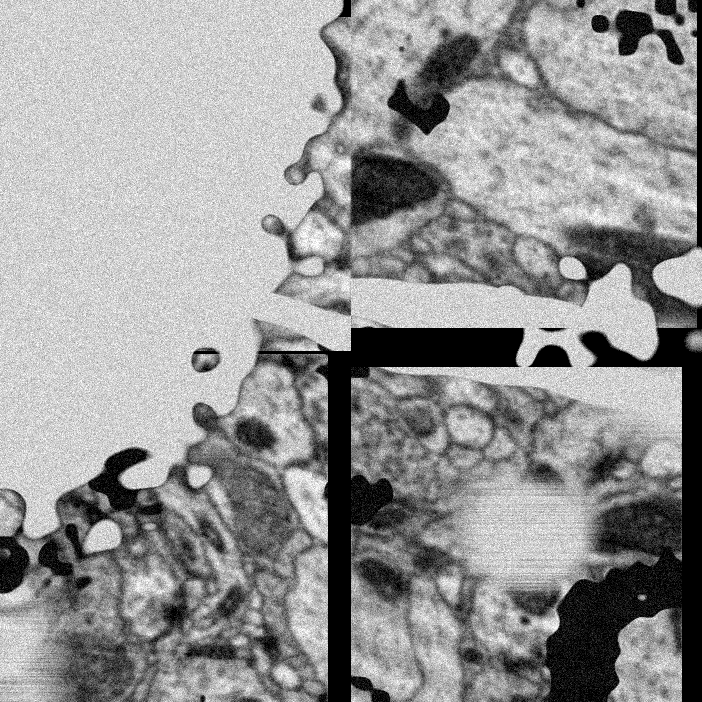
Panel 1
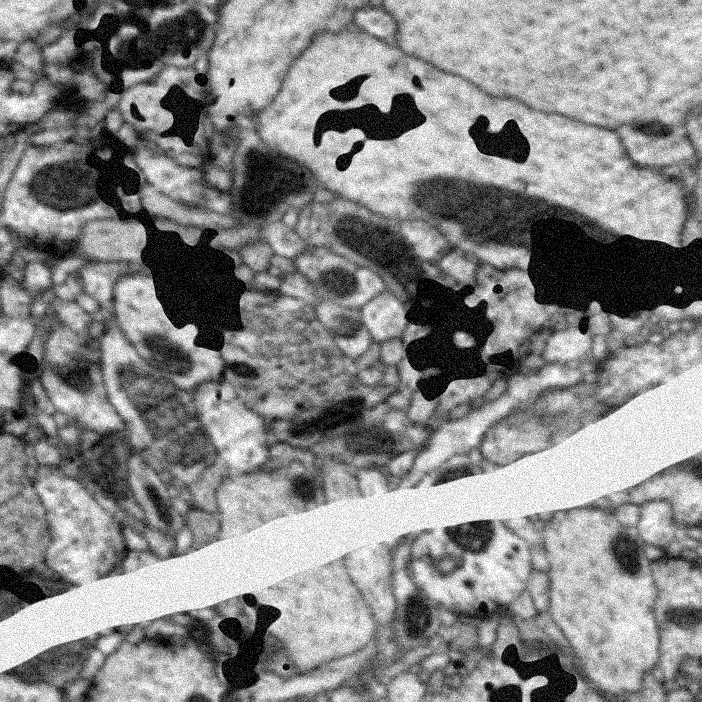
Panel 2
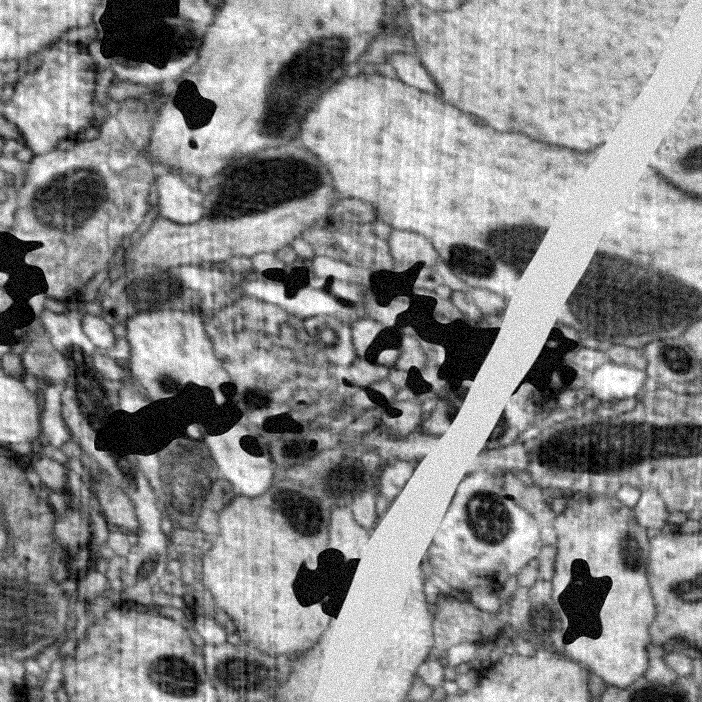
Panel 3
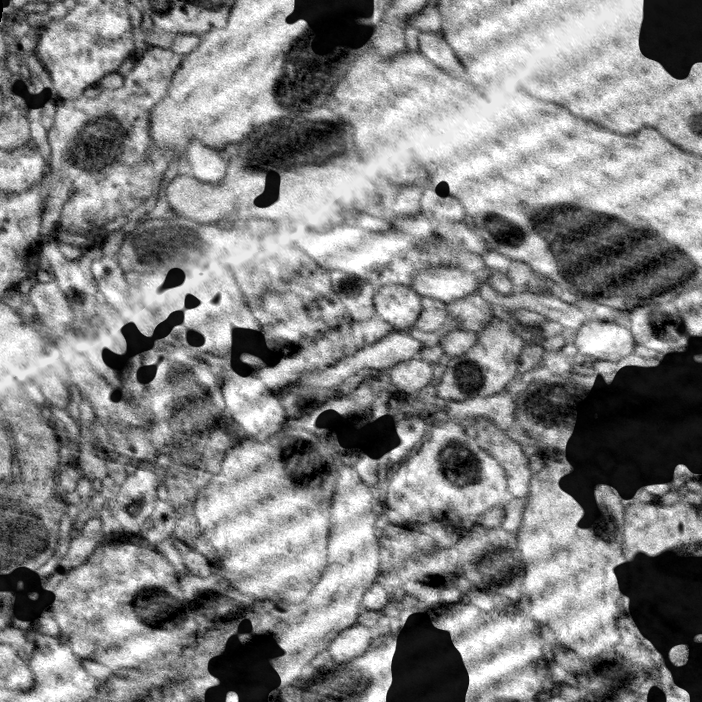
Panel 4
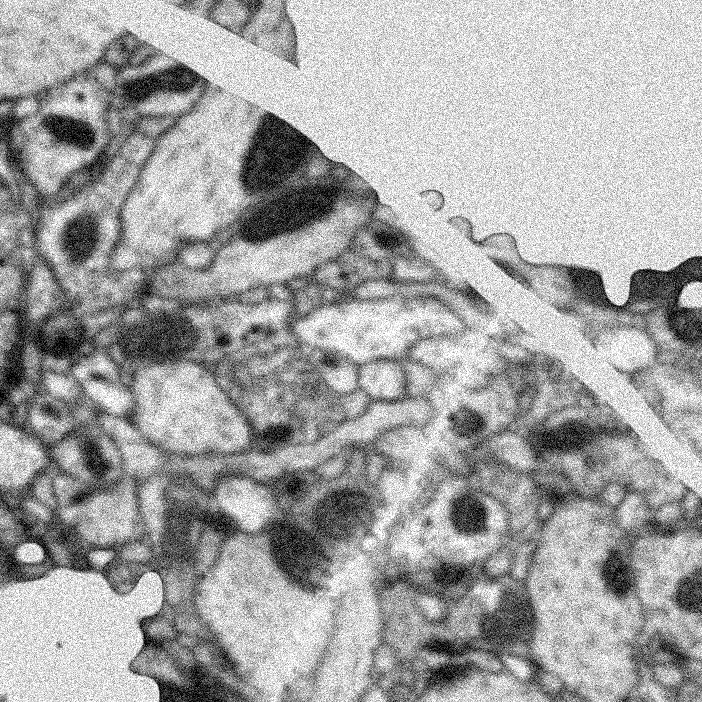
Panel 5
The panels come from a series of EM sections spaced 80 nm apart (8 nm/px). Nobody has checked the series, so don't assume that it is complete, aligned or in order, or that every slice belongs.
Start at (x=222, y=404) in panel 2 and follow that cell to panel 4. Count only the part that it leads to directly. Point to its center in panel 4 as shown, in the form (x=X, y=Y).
(x=249, y=399)

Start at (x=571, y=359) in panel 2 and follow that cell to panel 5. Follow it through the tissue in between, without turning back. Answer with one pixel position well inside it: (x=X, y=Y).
(x=625, y=348)

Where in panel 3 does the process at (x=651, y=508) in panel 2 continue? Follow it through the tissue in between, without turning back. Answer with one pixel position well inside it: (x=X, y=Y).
(x=651, y=512)

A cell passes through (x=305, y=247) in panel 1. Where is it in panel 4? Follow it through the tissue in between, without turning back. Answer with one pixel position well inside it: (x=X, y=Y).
(x=207, y=166)

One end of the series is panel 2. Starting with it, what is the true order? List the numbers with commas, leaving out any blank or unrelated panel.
2, 1, 3, 4, 5

